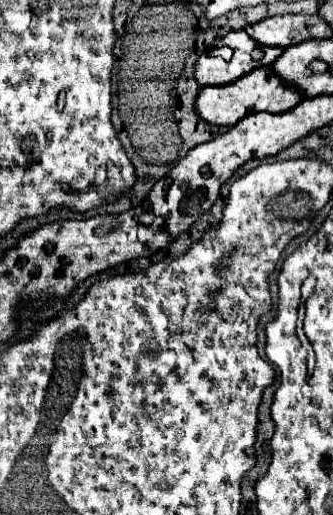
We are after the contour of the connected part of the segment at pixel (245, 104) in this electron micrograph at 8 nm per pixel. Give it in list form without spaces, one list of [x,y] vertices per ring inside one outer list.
[[[259,67],[233,83],[217,85],[217,87],[203,87],[197,97],[195,107],[197,107],[197,113],[207,123],[235,125],[239,119],[243,119],[245,115],[251,115],[251,113],[259,113],[259,111],[283,113],[287,109],[293,109],[303,99],[305,97],[299,97],[299,93],[295,93],[295,89],[287,89],[287,85],[283,85],[283,81],[279,81],[279,77],[275,77],[275,73],[271,73],[269,67]]]

